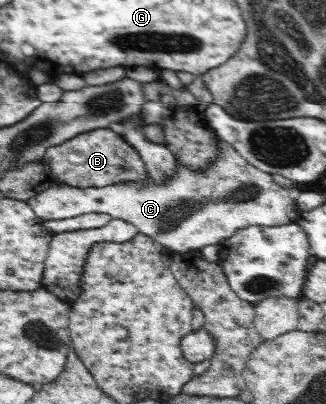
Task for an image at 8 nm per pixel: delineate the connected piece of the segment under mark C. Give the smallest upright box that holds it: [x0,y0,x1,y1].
[26,141,302,253]

